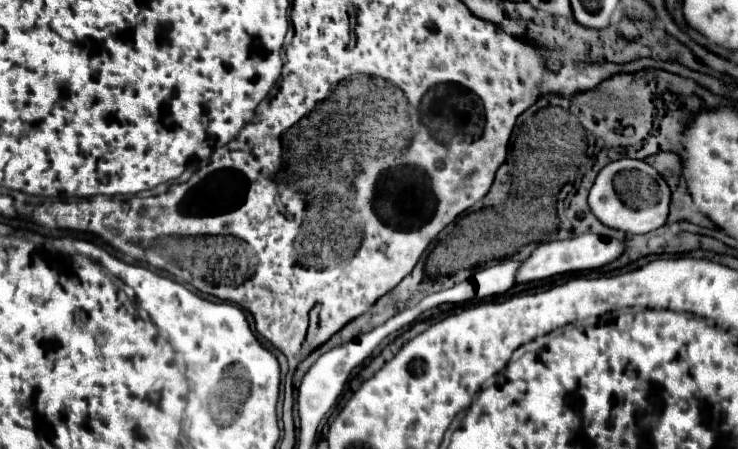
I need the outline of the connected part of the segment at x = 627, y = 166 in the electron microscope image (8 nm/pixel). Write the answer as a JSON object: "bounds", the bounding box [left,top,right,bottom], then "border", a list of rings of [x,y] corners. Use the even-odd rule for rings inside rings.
{"bounds":[588,158,672,234],"border":[[[622,158],[622,160],[606,164],[600,170],[600,174],[596,176],[596,182],[590,190],[588,204],[590,204],[590,210],[594,212],[594,216],[602,224],[618,228],[626,234],[646,234],[646,232],[652,232],[666,224],[670,196],[672,196],[672,192],[670,192],[668,184],[664,182],[664,178],[660,178],[660,174],[654,166],[648,166],[648,162],[644,162],[644,160]],[[644,178],[648,180],[650,188],[646,188]]]}

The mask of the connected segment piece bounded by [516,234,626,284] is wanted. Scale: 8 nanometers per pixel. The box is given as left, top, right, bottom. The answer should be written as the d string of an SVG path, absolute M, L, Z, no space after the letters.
M578 234L578 236L566 238L566 240L542 242L532 250L532 254L526 260L522 260L520 268L516 270L516 284L542 280L542 278L548 278L548 276L564 274L564 272L602 268L602 266L614 262L616 258L620 258L624 254L624 250L626 250L624 240L606 238L606 236L598 236L598 234Z

